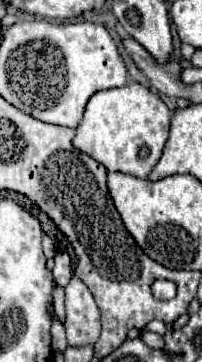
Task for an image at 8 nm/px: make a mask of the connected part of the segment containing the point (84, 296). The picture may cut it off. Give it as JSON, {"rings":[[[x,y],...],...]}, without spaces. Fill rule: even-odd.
{"rings":[[[71,278],[71,282],[65,286],[65,310],[67,342],[71,346],[95,344],[101,332],[99,308],[89,288],[79,278]]]}

